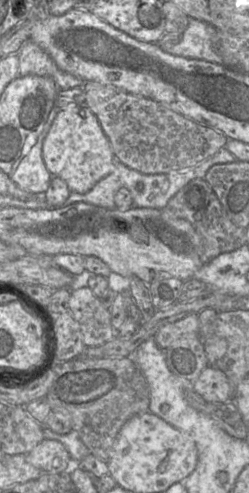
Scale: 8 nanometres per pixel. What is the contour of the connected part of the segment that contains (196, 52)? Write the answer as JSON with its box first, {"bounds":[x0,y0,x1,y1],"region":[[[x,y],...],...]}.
{"bounds":[160,18,223,64],"region":[[[189,18],[179,42],[174,45],[165,44],[160,48],[171,55],[223,64],[222,57],[213,47],[216,31],[214,27],[201,20]]]}

